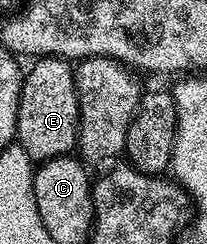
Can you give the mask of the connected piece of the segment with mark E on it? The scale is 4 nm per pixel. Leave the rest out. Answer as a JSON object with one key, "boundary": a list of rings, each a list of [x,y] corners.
{"boundary":[[[42,56],[31,70],[27,69],[22,82],[22,96],[18,105],[17,145],[28,152],[31,163],[41,164],[69,155],[78,145],[78,88],[74,84],[71,63],[61,56]]]}

